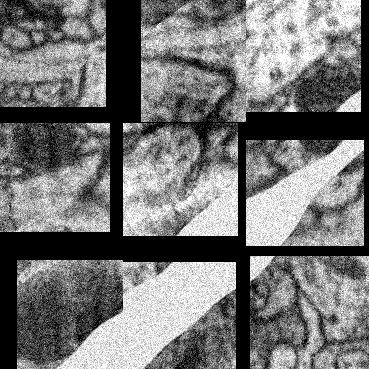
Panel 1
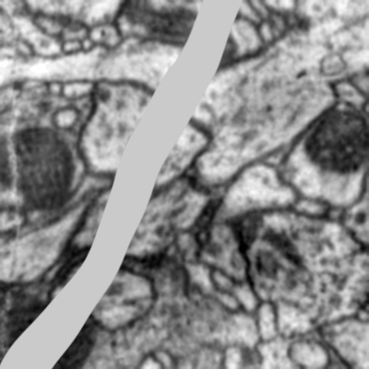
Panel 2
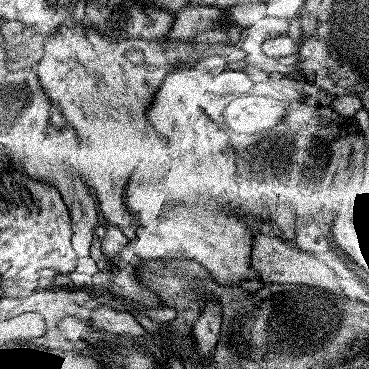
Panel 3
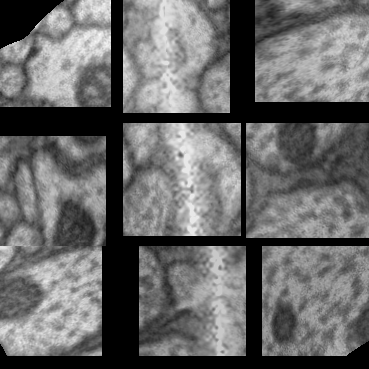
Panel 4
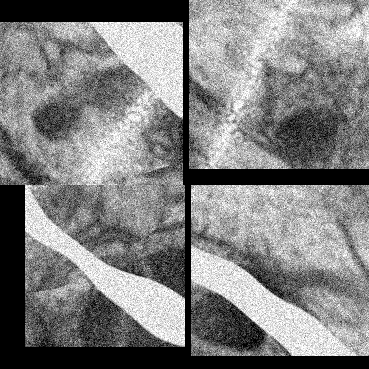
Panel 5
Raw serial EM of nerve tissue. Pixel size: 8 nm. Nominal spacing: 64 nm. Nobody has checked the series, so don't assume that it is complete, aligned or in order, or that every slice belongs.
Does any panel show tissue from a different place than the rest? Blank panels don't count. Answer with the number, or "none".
4

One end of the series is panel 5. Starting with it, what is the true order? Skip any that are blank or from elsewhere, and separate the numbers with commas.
5, 1, 2, 3

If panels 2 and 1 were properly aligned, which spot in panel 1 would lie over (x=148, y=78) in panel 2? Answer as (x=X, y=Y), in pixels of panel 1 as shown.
(x=189, y=57)

